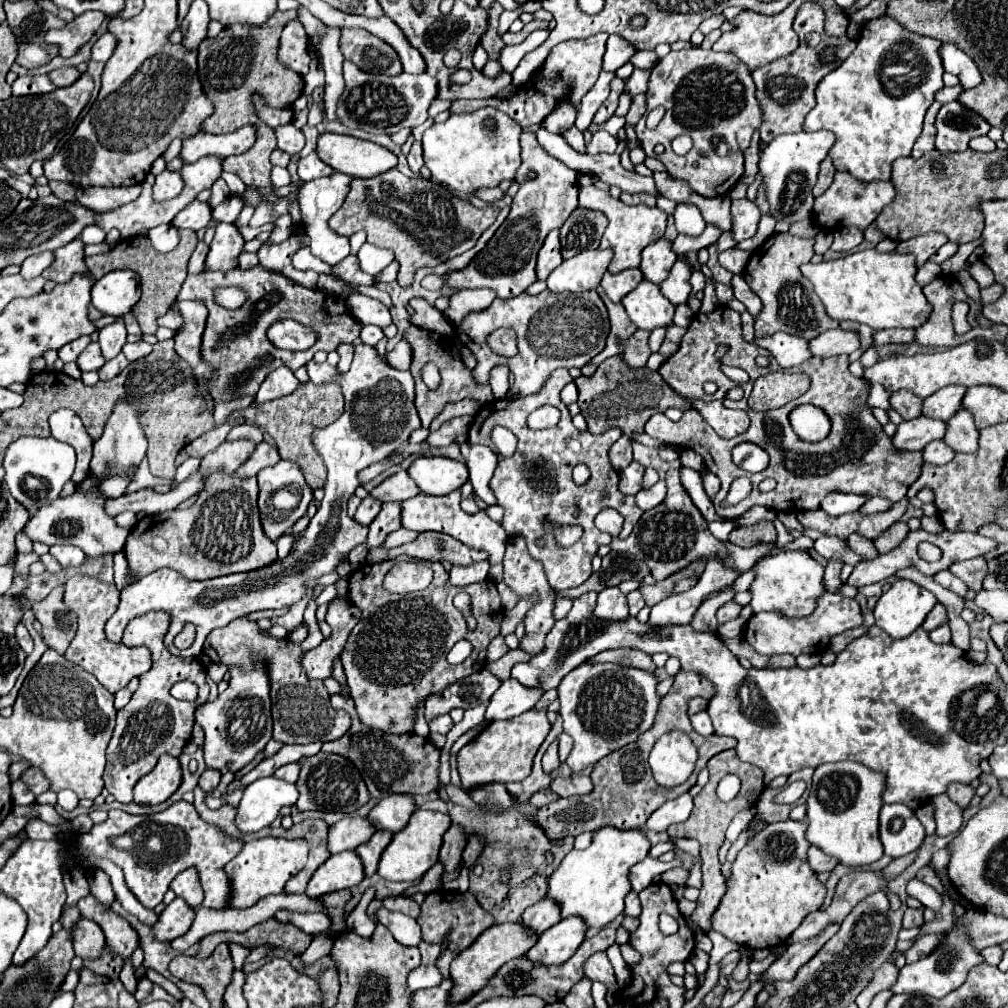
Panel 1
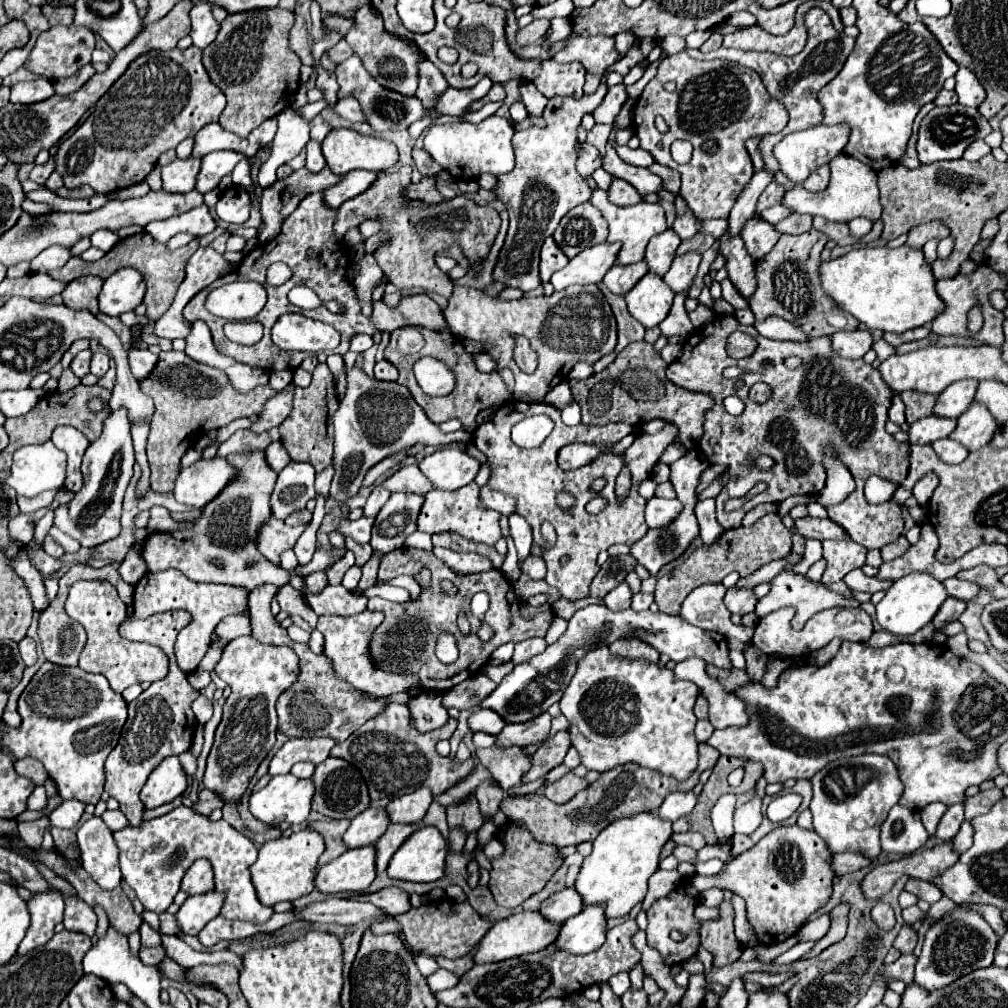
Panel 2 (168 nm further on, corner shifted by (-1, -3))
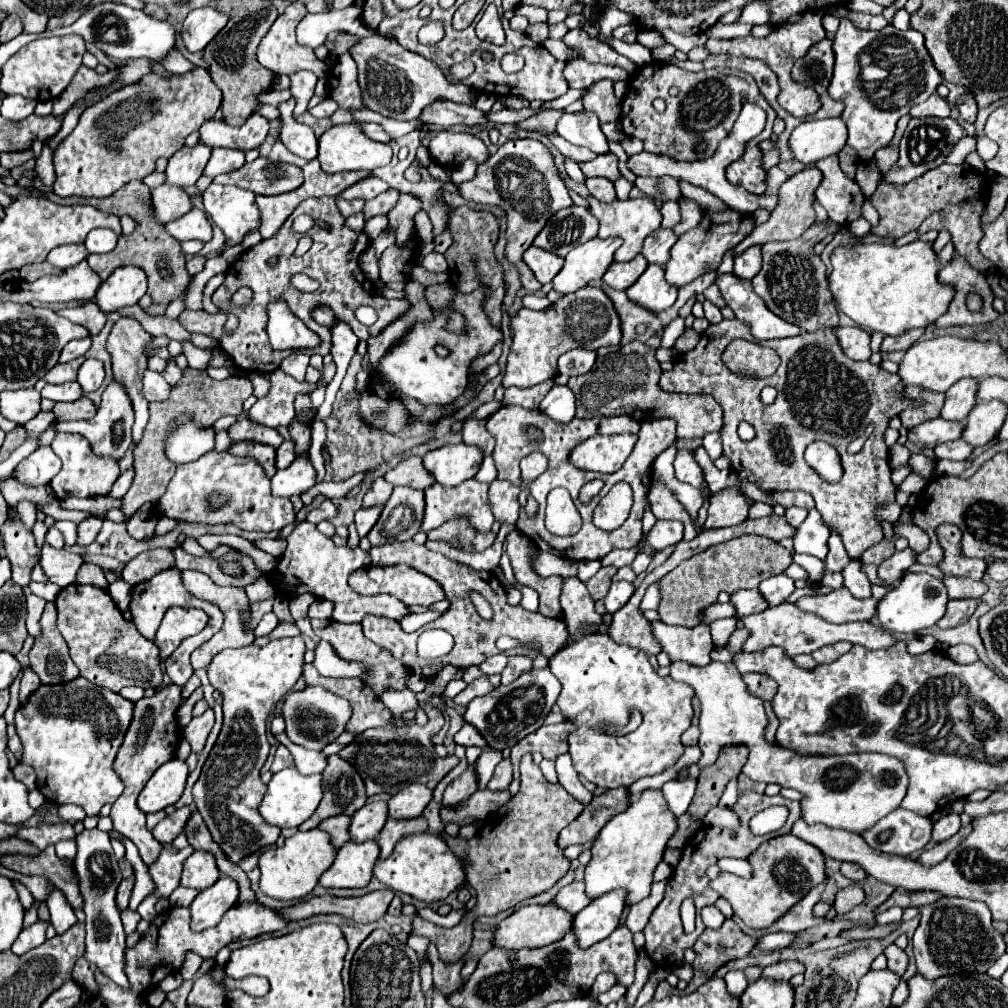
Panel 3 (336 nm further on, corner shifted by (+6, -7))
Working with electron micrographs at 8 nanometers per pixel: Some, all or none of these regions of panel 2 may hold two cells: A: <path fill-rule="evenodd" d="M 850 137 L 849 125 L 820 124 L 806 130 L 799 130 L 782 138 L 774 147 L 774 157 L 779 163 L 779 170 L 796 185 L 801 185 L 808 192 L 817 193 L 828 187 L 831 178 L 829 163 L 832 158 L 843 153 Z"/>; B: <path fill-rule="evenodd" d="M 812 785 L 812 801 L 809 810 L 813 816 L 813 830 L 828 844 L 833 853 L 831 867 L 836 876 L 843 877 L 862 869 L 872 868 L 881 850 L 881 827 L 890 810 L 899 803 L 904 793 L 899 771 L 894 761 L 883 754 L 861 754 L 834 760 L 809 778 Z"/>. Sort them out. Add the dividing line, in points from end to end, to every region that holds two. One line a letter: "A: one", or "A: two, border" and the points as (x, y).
A: two, border (828, 165), (819, 165), (802, 184)
B: two, border (833, 853), (856, 851), (875, 862)

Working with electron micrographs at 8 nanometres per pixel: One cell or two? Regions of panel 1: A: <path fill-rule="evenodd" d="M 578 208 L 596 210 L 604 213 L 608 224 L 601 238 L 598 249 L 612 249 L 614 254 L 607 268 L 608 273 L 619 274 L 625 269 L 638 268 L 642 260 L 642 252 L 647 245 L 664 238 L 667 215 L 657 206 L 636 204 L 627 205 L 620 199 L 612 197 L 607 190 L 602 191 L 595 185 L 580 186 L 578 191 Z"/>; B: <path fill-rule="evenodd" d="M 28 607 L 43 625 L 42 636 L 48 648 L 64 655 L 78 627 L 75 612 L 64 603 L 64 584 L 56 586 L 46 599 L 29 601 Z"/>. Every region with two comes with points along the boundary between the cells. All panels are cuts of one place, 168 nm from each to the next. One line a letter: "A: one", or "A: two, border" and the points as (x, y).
A: one
B: one

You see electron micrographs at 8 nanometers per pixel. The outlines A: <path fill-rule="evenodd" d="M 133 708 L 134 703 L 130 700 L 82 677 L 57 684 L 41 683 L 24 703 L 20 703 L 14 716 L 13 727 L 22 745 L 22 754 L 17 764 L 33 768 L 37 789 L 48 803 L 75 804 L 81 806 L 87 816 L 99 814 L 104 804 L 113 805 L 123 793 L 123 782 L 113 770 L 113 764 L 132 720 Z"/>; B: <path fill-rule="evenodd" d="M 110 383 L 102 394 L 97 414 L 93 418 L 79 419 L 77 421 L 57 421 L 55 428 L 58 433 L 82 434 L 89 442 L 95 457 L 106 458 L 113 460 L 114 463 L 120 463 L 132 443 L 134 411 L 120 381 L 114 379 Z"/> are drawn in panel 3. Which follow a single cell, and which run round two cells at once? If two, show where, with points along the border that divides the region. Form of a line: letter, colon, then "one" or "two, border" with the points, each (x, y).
A: one
B: one

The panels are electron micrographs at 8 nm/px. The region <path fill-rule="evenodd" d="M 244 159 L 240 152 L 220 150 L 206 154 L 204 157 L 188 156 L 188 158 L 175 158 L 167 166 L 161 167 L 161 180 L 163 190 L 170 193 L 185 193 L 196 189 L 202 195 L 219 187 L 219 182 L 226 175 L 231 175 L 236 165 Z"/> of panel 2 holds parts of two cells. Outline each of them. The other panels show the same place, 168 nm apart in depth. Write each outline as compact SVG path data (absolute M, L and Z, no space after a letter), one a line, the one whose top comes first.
M220 150L214 151L206 154L206 156L201 157L201 170L197 176L196 191L200 192L202 195L205 192L210 192L210 190L215 190L219 187L219 182L226 175L231 175L236 165L244 159L244 156L240 152L234 152L232 150Z
M188 156L188 158L175 158L167 166L161 167L161 180L163 190L170 193L185 193L194 190L197 176L201 170L201 157Z

